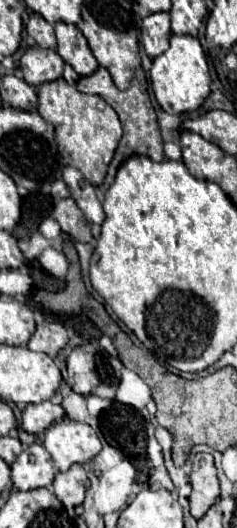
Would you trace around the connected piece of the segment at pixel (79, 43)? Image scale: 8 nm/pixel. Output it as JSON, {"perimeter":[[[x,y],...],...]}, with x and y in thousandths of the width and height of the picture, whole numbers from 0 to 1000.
{"perimeter":[[[236,44],[236,74],[245,74],[245,104],[312,127],[312,134],[329,142],[380,142],[414,131],[414,116],[397,112],[363,70],[329,59],[321,47],[287,47],[287,44]]]}

